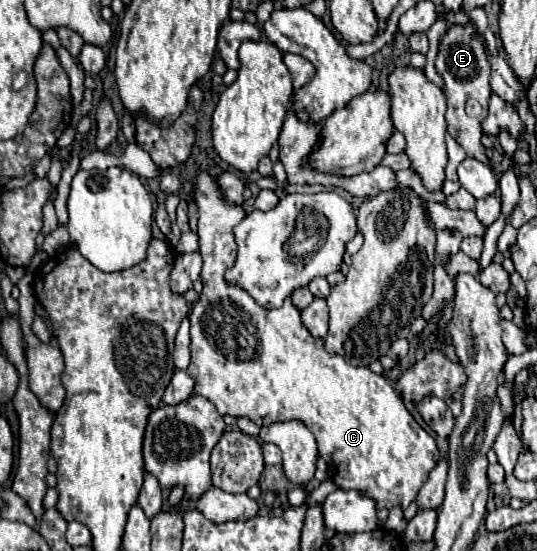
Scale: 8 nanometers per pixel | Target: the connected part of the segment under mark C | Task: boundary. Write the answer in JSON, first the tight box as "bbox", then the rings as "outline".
{"bbox":[187,171,441,509],"outline":[[[199,171],[195,179],[195,201],[199,205],[197,235],[199,253],[203,257],[203,291],[189,315],[191,363],[187,373],[195,379],[195,393],[209,399],[221,415],[247,417],[259,427],[293,419],[305,423],[317,439],[319,455],[327,461],[333,483],[343,491],[361,491],[365,497],[375,501],[377,509],[391,509],[415,501],[419,489],[429,477],[429,471],[441,459],[435,439],[413,419],[401,397],[383,375],[375,375],[367,367],[353,367],[341,355],[327,353],[323,339],[311,337],[305,329],[301,311],[293,307],[291,299],[287,299],[281,309],[267,311],[261,309],[243,289],[225,285],[223,273],[229,265],[233,265],[233,257],[237,255],[233,227],[241,221],[241,217],[245,217],[245,211],[239,205],[227,205],[217,189],[215,177],[205,171]]]}

